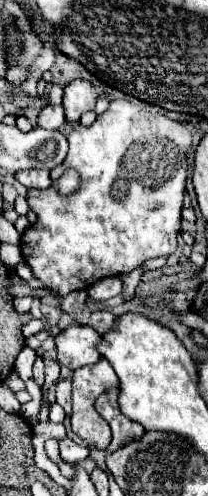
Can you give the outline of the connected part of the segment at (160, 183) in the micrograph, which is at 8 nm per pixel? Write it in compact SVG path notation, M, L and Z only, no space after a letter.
M115 99L115 101L111 101L109 109L103 115L99 115L93 125L83 127L81 123L77 123L71 129L67 139L69 139L69 153L67 153L67 157L65 157L65 161L61 165L51 169L51 179L59 179L63 171L75 169L75 171L81 173L81 189L75 195L69 195L69 197L59 195L53 187L45 189L45 191L27 189L27 203L37 213L37 223L27 227L25 233L21 235L21 253L23 253L25 263L33 271L33 277L39 279L43 283L43 287L53 291L55 295L69 295L71 291L77 291L77 289L89 289L95 281L99 281L103 277L131 273L133 269L141 267L147 259L161 257L161 255L169 257L177 249L177 235L181 231L183 193L185 193L185 181L187 181L187 151L189 151L189 145L191 145L191 133L187 131L187 127L183 123L173 121L173 119L169 119L165 115L155 113L155 111L149 111L139 101L131 101L131 99Z

